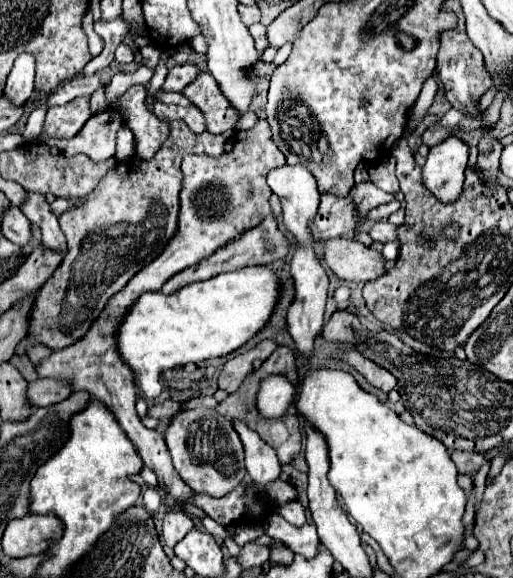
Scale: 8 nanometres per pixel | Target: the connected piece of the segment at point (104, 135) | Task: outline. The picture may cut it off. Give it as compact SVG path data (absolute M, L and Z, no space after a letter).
M105 109L93 115L73 139L55 139L41 133L37 141L49 147L59 147L63 155L87 155L93 161L103 161L115 155L115 135L123 123L123 113L117 109Z

